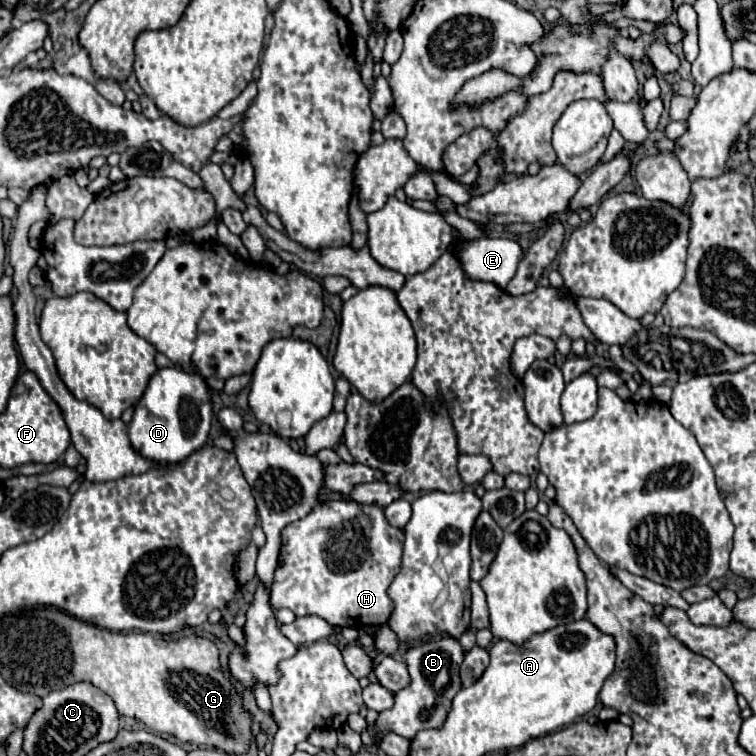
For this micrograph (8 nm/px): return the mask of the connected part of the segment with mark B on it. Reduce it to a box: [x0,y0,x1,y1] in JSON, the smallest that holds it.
[375,636,463,740]

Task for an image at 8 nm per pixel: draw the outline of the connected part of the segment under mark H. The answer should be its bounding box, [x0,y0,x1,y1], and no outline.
[271,502,405,626]

